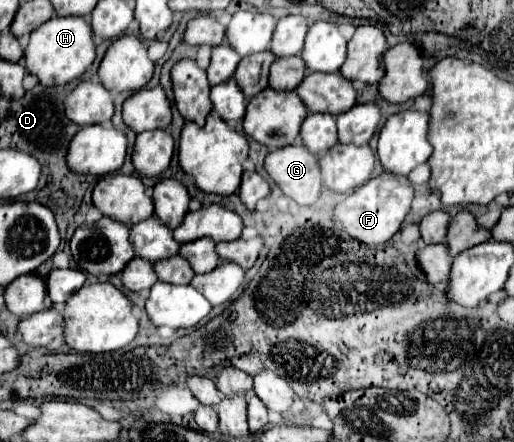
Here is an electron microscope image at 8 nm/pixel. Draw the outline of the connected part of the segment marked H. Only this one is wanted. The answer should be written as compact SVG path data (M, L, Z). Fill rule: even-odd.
M51 17L31 33L23 59L27 71L35 75L45 87L65 85L73 79L79 79L95 59L91 25L83 17Z

